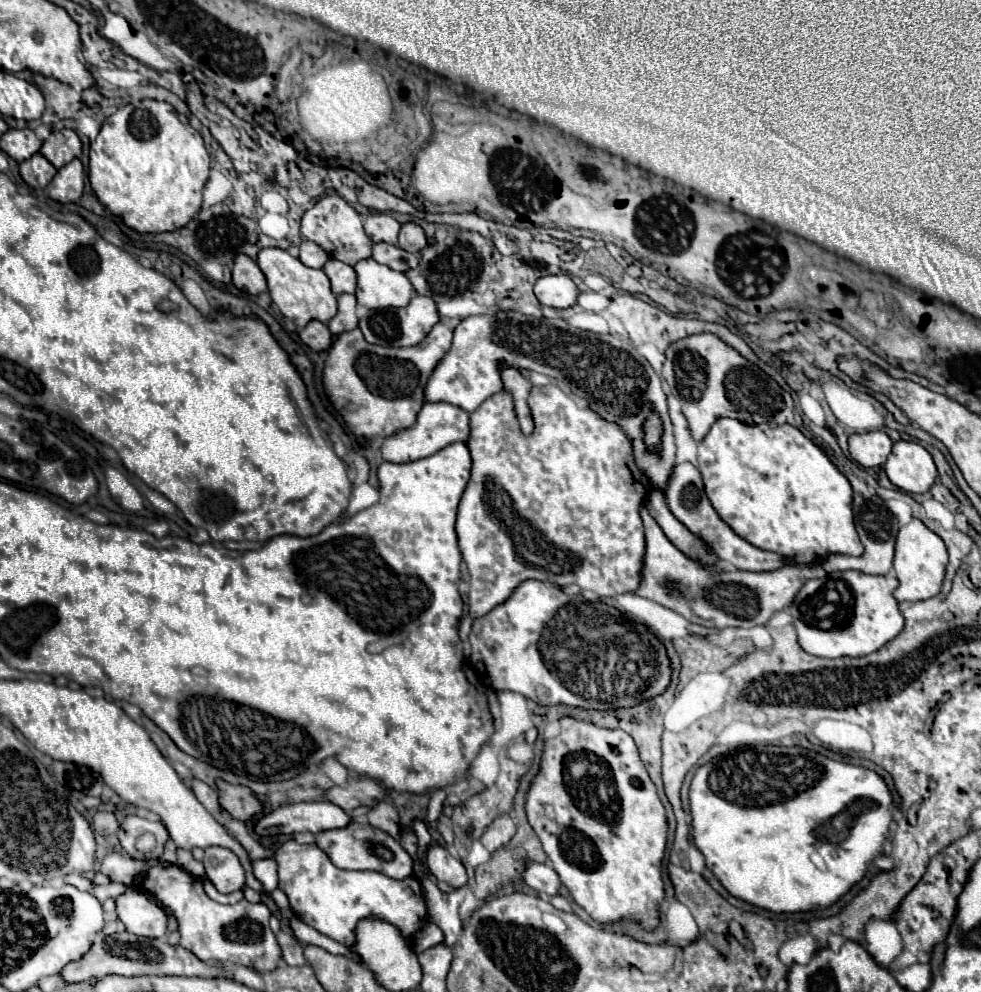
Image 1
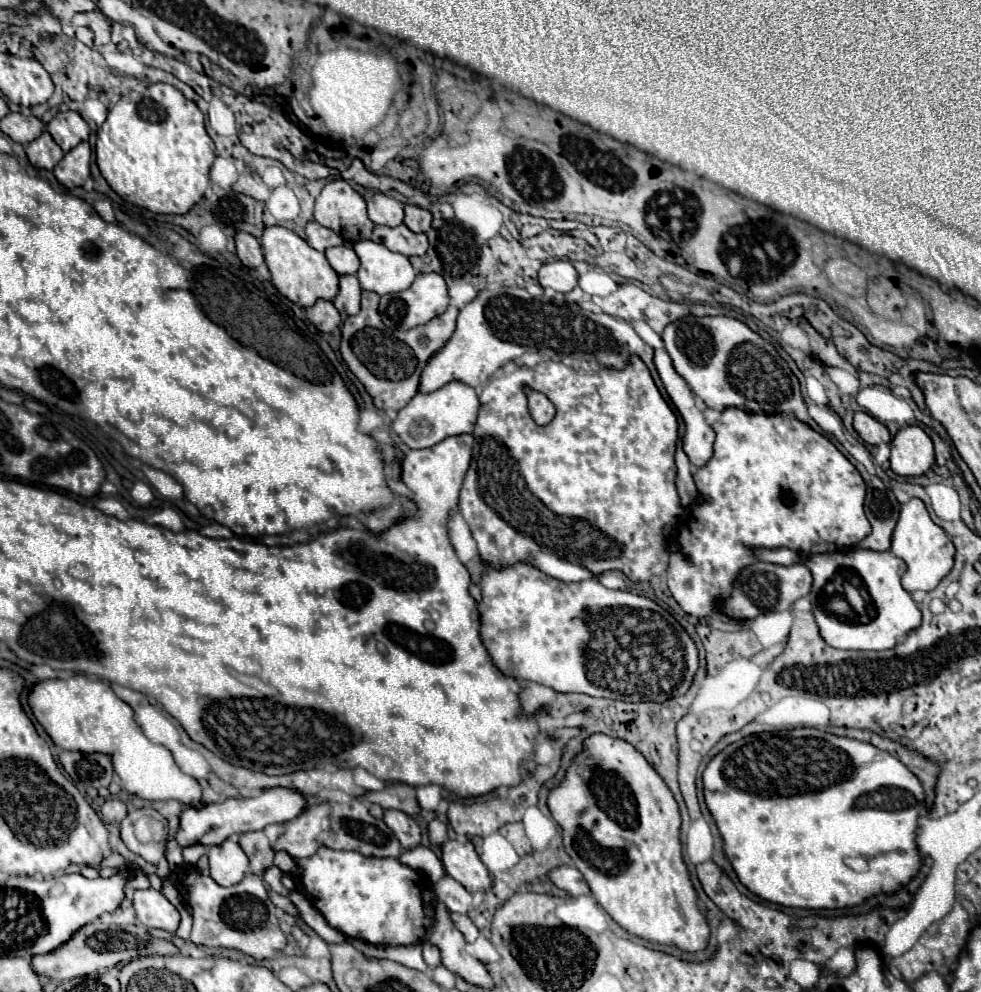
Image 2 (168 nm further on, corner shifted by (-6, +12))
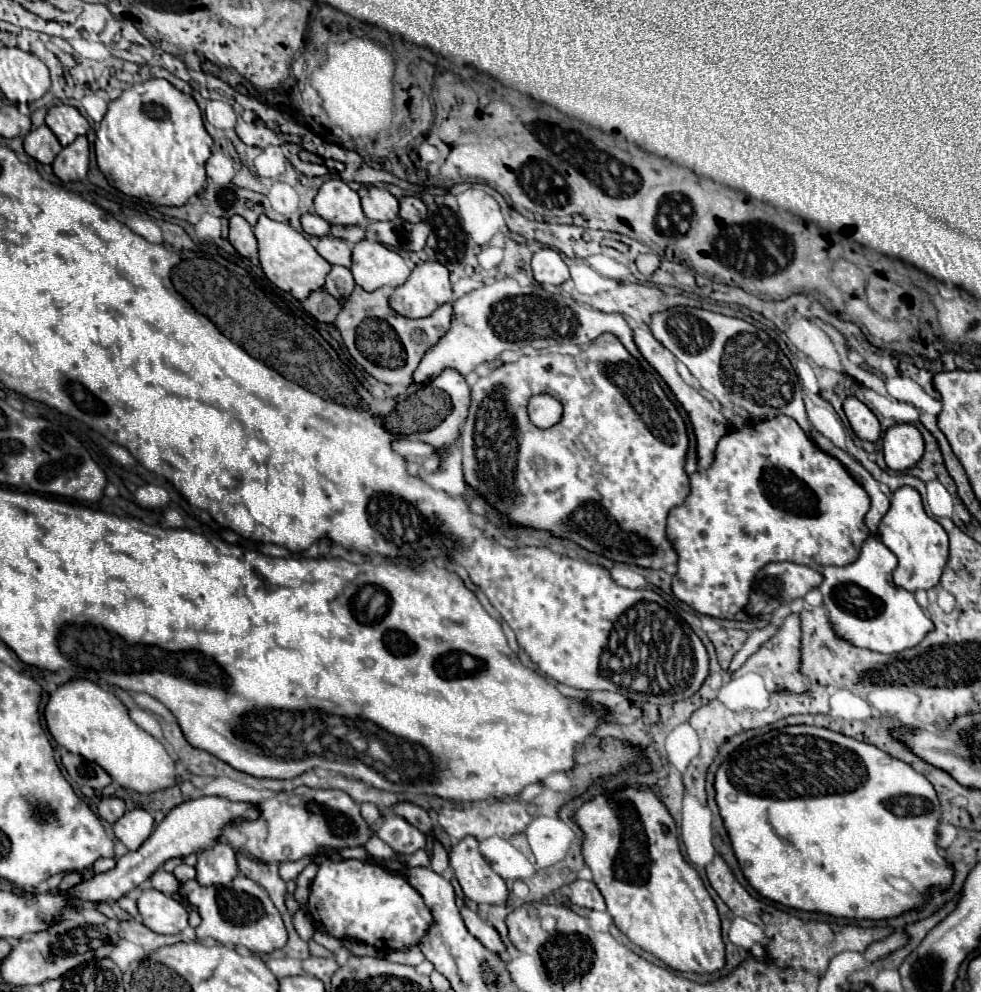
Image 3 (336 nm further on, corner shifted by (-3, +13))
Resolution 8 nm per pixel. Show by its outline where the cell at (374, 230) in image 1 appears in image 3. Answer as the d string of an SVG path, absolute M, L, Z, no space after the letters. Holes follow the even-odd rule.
M363 186L359 190L359 196L367 218L385 222L399 216L399 202L389 190L383 190L377 186Z

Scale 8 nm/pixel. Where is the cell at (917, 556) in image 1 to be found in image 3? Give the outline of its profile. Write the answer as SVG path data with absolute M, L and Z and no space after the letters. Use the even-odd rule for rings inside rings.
M903 486L891 494L891 508L879 522L877 534L881 542L897 556L899 564L893 570L893 582L907 592L929 590L939 584L943 574L943 566L949 556L949 540L947 532L941 528L939 522L929 518L923 510L921 496L915 488Z

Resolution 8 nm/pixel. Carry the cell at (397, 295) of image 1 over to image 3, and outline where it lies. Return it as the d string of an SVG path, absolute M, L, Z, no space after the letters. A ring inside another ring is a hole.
M361 240L353 246L351 272L355 282L367 292L383 286L401 286L411 274L409 266L395 250L367 240Z

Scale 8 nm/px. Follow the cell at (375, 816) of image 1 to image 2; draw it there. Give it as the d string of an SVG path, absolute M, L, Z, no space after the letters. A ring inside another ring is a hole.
M386 809L384 811L384 823L394 831L394 835L400 839L400 845L404 849L414 849L420 843L420 827L404 811Z

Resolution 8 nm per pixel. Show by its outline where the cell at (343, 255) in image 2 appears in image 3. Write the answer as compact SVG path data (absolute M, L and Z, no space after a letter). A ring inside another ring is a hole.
M323 236L319 238L315 250L329 262L329 264L339 264L349 268L351 266L351 244L341 238L331 238Z

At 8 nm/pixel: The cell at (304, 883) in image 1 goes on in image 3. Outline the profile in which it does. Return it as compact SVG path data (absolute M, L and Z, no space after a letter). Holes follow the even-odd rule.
M323 860L319 866L319 872L311 884L309 900L307 900L307 912L313 916L319 930L325 930L333 938L341 940L357 940L363 944L373 946L377 952L393 952L407 946L415 946L421 942L421 938L429 932L433 924L433 914L425 906L421 894L409 886L407 878L399 872L393 872L377 862L369 860Z

